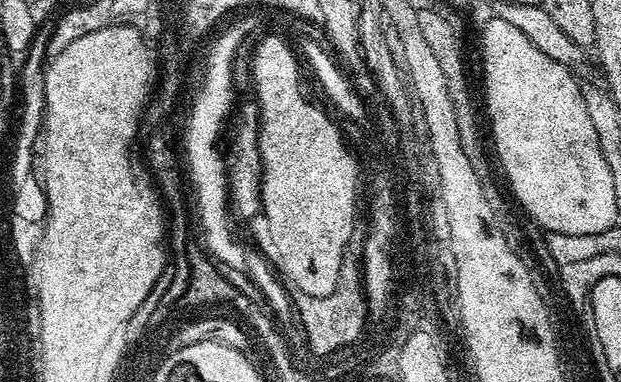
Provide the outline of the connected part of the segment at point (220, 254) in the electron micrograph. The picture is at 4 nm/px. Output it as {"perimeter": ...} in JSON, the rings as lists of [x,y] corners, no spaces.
{"perimeter":[[[248,20],[234,26],[228,34],[222,35],[221,42],[214,46],[213,52],[204,54],[206,71],[202,74],[202,87],[199,88],[198,95],[190,106],[190,115],[186,118],[186,131],[182,134],[182,146],[186,149],[184,170],[188,175],[189,189],[190,186],[194,189],[194,202],[198,205],[198,222],[202,225],[200,234],[204,239],[205,249],[209,251],[214,261],[225,269],[244,272],[244,275],[250,278],[251,284],[260,290],[262,302],[268,307],[269,313],[284,327],[285,333],[297,335],[300,327],[296,321],[291,295],[289,293],[286,295],[287,287],[283,279],[276,273],[261,249],[247,250],[244,243],[234,239],[234,230],[230,227],[232,210],[228,189],[228,162],[224,157],[223,147],[222,150],[218,147],[218,141],[221,138],[223,141],[224,138],[224,127],[236,106],[236,97],[234,98],[236,69],[230,65],[230,57],[234,53],[234,47],[237,46],[239,38],[242,38],[243,31],[247,31],[252,24],[252,20]]]}

